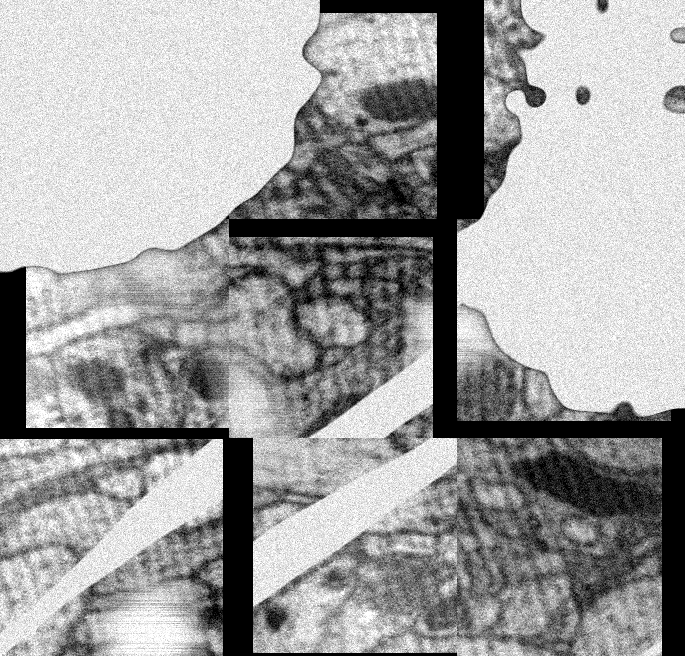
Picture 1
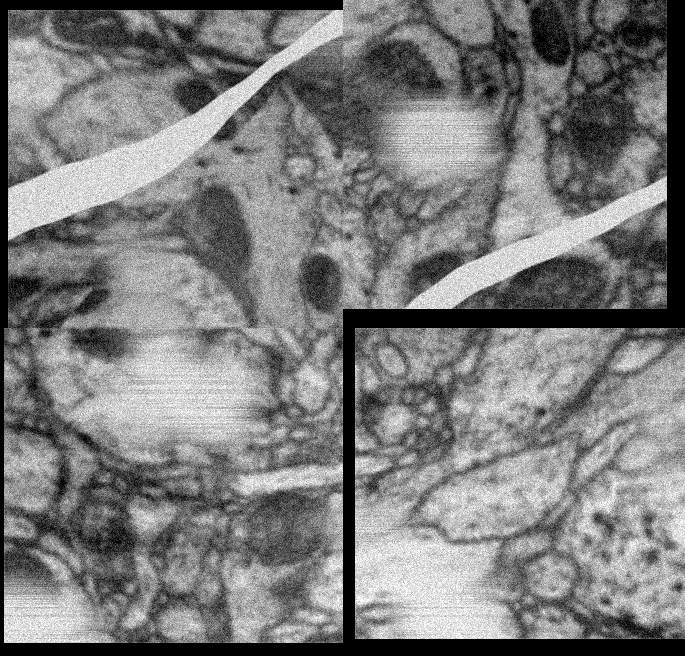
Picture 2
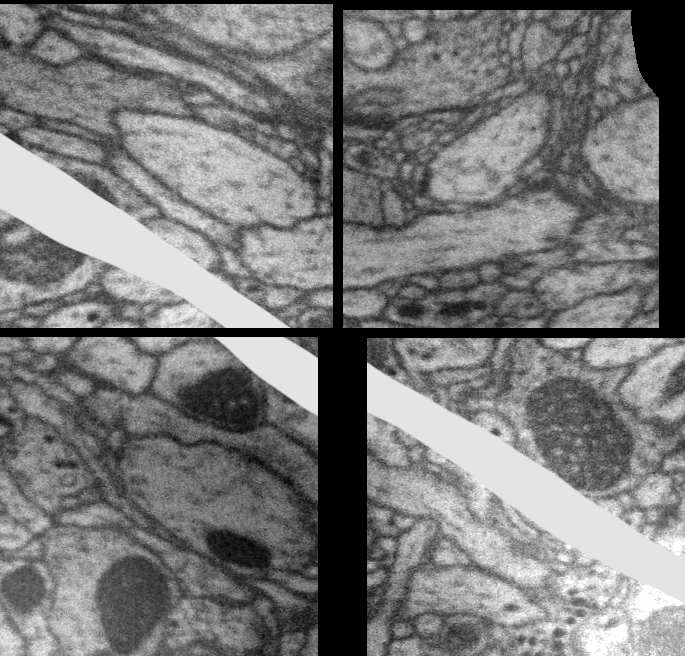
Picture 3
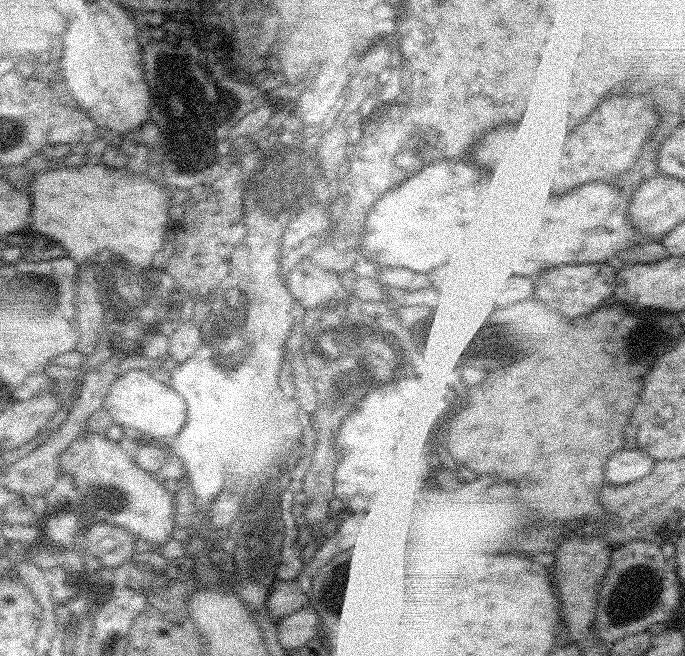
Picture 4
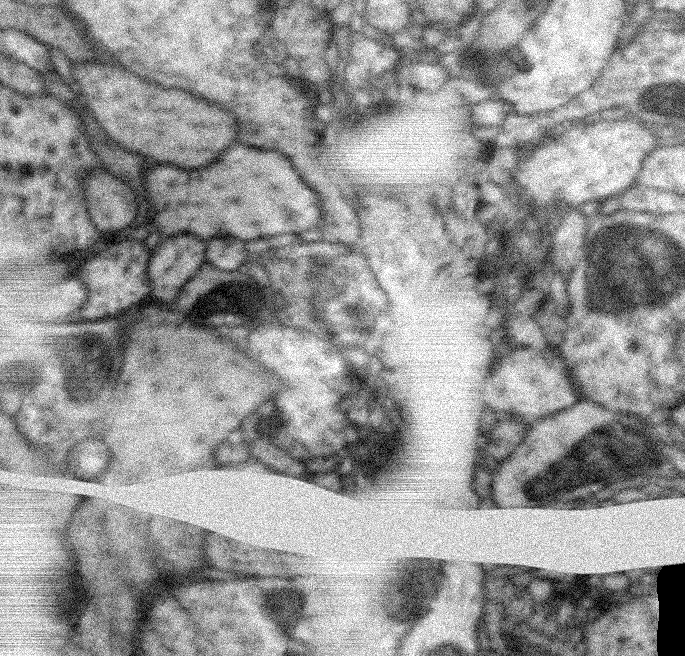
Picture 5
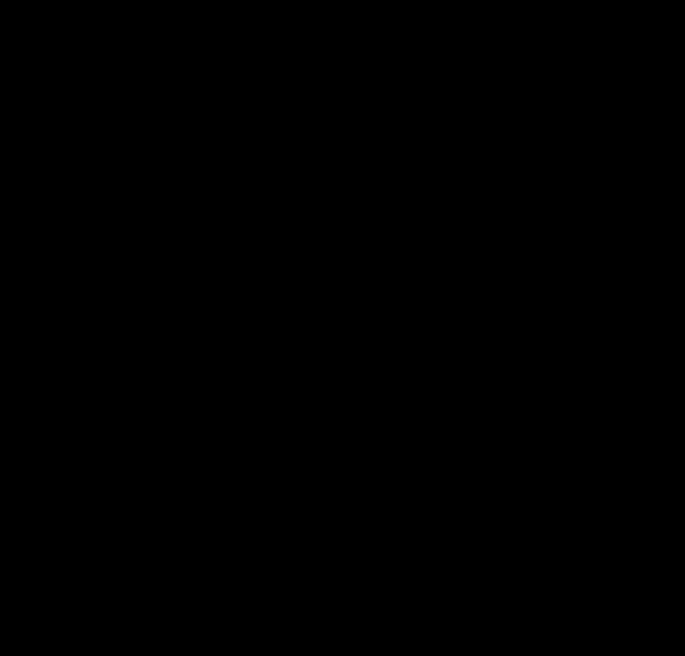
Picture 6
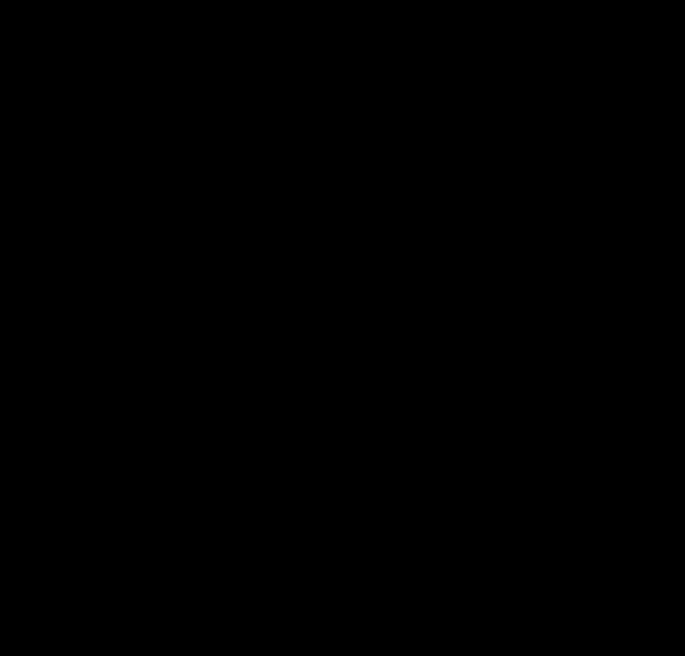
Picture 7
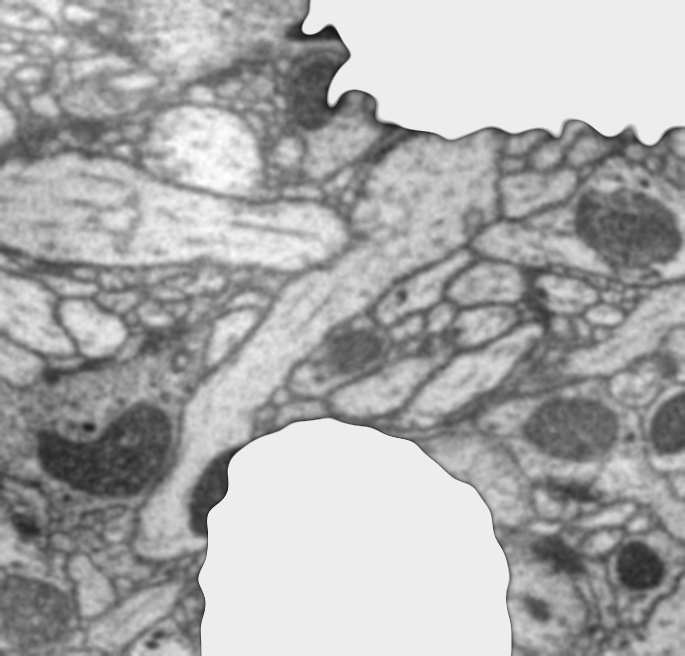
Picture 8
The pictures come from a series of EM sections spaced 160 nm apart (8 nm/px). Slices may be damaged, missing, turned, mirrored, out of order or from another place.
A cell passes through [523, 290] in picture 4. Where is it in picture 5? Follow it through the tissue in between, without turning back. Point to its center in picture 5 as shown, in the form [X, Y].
[229, 254]

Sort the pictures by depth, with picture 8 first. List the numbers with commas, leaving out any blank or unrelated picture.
8, 1, 3, 2, 5, 4

